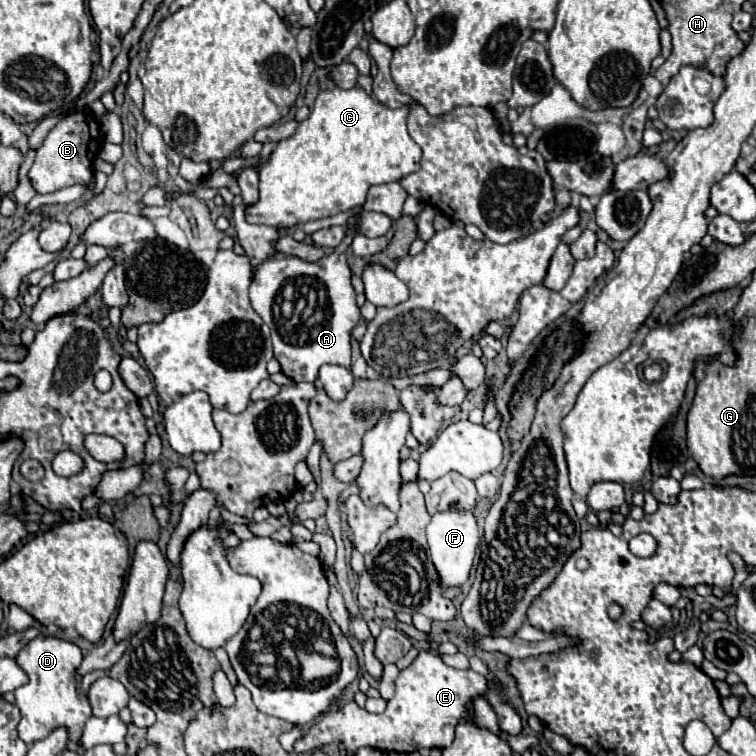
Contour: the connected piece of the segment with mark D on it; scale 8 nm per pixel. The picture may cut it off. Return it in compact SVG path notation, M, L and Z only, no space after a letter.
M35 637L29 641L19 655L15 657L17 665L27 673L29 681L15 689L15 705L21 711L19 721L19 737L31 745L39 739L45 739L49 731L59 725L69 727L69 749L79 749L81 727L91 717L91 707L85 695L77 689L77 667L81 663L81 649L75 643L57 639L57 637Z

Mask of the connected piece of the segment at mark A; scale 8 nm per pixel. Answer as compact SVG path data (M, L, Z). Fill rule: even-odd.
M327 255L319 261L305 261L301 257L269 257L255 267L253 281L249 287L249 299L253 309L261 315L265 325L271 329L273 353L281 363L281 371L293 381L315 381L317 371L323 363L337 363L343 367L351 365L351 331L361 319L355 291L351 287L351 269L345 255Z

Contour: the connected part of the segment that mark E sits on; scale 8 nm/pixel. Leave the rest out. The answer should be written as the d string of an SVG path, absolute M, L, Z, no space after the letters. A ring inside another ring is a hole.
M419 651L415 661L407 669L403 669L399 677L395 679L395 697L389 699L387 711L373 715L373 713L367 713L365 709L359 709L351 701L345 707L327 713L319 723L311 725L305 731L305 737L295 743L295 751L297 753L313 751L331 741L339 741L347 747L351 755L359 747L373 747L373 745L379 745L375 747L379 751L413 753L423 747L421 743L449 743L451 745L455 739L455 727L459 723L469 721L469 715L471 715L471 723L475 727L489 729L491 733L505 739L515 753L523 753L525 749L533 745L533 737L525 733L509 735L501 731L497 713L487 699L487 691L489 691L487 681L473 669L467 669L467 671L453 669L443 663L439 653ZM467 707L471 707L473 713L469 713Z

